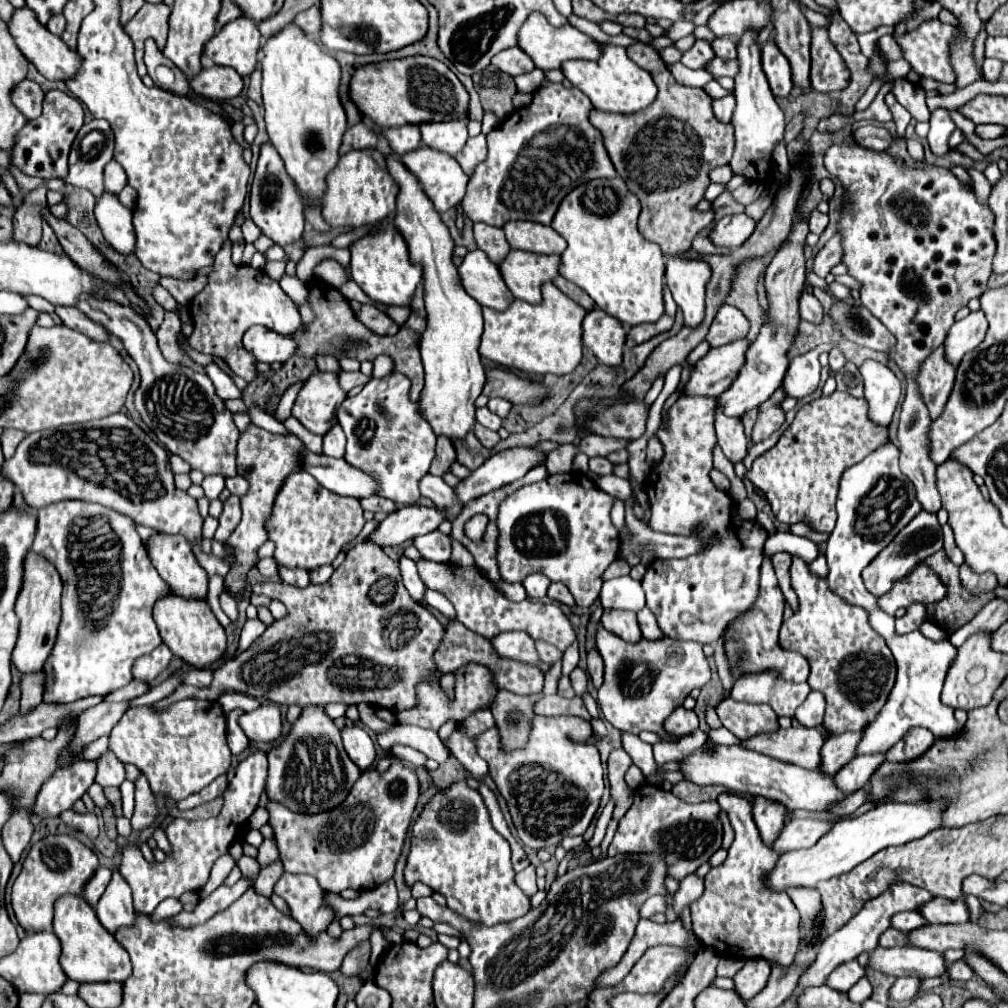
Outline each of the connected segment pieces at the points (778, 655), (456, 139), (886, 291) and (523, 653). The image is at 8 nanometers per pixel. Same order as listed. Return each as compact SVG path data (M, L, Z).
M777 531L765 543L761 577L759 577L759 595L757 595L755 603L749 607L749 611L737 615L727 625L727 629L723 633L725 655L727 655L727 661L729 661L729 667L731 667L731 673L733 673L735 679L739 679L739 675L751 675L751 673L759 673L759 671L777 671L779 677L795 683L795 681L805 681L807 675L809 675L807 659L803 659L799 653L785 651L785 649L779 647L779 629L781 629L785 599L783 599L783 593L777 585L775 569L773 569L773 563L771 563L773 553L779 553L779 551L795 553L799 543L813 543L813 541L809 541L805 537L799 537L799 535L793 535L789 531Z
M465 121L423 123L421 135L423 135L423 143L427 143L431 149L443 151L447 155L457 155L469 139Z
M849 141L827 149L825 167L843 185L841 219L837 223L837 235L843 235L843 263L849 275L861 283L861 303L895 335L897 343L885 355L907 379L907 393L897 427L901 451L899 465L915 485L917 499L923 509L937 513L941 509L941 499L935 487L937 465L931 463L931 455L927 455L927 431L933 421L929 419L927 405L919 395L917 377L923 361L945 341L947 331L955 323L955 313L965 307L969 299L981 297L987 289L995 255L995 215L991 215L991 207L987 203L977 199L971 183L963 183L949 169L929 165L925 161L917 161L917 167L913 167L897 155Z
M523 631L499 633L497 637L493 637L493 647L503 657L517 659L517 661L523 661L523 663L535 663L535 665L539 665L543 669L543 673L549 671L549 667L539 661L533 639Z

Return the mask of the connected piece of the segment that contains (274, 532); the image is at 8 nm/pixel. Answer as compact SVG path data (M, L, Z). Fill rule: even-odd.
M297 471L287 477L279 497L275 499L271 519L267 521L269 539L275 543L275 561L285 567L303 567L307 571L331 565L343 545L351 543L363 529L363 509L359 499L341 497L315 483L307 471Z

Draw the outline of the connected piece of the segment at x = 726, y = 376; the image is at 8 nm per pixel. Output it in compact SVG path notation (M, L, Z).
M739 339L735 343L727 343L723 347L711 349L703 359L695 363L685 393L717 397L723 391L727 391L727 387L731 387L735 375L739 375L745 363L747 347L751 347L751 341Z

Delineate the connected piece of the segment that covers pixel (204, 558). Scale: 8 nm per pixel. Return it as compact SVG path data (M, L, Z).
M193 545L193 553L197 555L197 561L201 563L201 567L203 567L209 575L213 575L213 573L223 575L223 577L227 575L229 565L223 561L223 559L227 557L227 553L225 553L223 547L213 547L213 555L209 557L209 555L205 555L205 553L201 551L201 547L195 547L195 545Z

